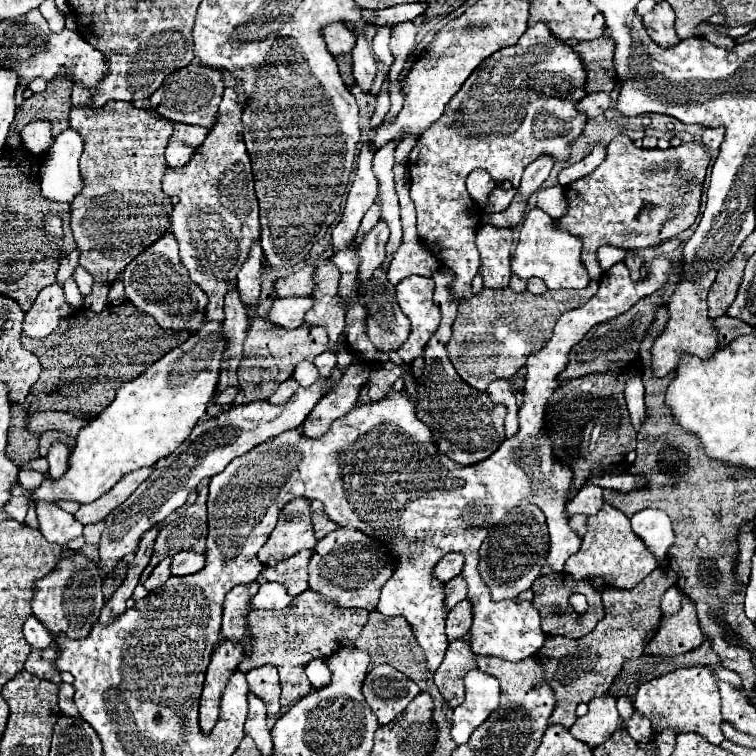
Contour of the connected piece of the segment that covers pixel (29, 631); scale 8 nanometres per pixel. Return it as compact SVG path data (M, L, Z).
M33 616L27 618L25 626L23 626L23 634L25 634L25 640L31 648L37 648L37 650L45 650L51 646L53 642L53 636L49 634L49 630L39 622L35 620Z

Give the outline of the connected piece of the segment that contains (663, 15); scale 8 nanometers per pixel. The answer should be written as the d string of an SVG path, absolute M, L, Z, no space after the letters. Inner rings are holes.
M667 2L655 4L655 8L643 16L643 22L653 42L661 48L671 48L681 42L681 38L675 32L675 12Z

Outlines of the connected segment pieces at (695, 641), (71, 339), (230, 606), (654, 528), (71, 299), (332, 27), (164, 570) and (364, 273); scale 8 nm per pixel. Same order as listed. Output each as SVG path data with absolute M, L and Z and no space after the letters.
M685 596L681 610L669 620L663 620L653 640L645 646L649 656L677 656L689 650L699 648L705 642L705 636L699 628L695 604Z
M123 302L121 306L107 304L101 314L91 314L87 308L81 308L65 318L45 340L31 340L33 346L23 334L23 348L39 358L43 372L31 388L25 404L13 404L7 458L17 466L39 458L37 438L33 440L33 434L27 430L27 414L57 410L75 414L77 418L93 418L113 402L113 396L123 382L135 380L155 360L161 360L189 336L189 332L163 330L151 316L133 308L129 302Z
M259 582L253 584L239 584L225 596L225 610L223 610L223 636L235 644L241 644L247 654L251 654L251 632L247 626L249 614L249 600L257 594Z
M641 510L631 518L633 532L645 542L655 560L665 560L673 546L675 532L671 518L661 510Z
M73 278L65 280L63 290L65 290L65 300L67 300L69 304L73 304L73 308L77 308L77 306L83 304L83 296L81 296L81 292L79 292L79 288L77 288L77 284L75 284Z
M329 24L329 26L325 26L323 34L325 34L325 40L327 40L327 48L333 56L353 52L353 44L355 44L357 38L345 24Z
M167 558L167 560L161 560L157 566L155 566L155 570L151 572L151 576L147 578L147 582L143 584L147 590L155 590L155 588L159 588L171 574L169 574L169 568L171 568L171 558Z
M377 222L377 226L365 236L363 244L359 246L359 288L361 292L367 288L369 280L373 278L373 272L383 264L385 260L385 244L389 240L389 228L385 222Z

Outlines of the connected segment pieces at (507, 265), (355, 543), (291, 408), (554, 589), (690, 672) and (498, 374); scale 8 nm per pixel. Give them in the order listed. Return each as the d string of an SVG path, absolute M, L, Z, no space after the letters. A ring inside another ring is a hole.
M485 224L477 232L477 248L481 252L481 274L485 288L507 288L511 276L511 242L509 228Z
M337 528L319 540L309 562L309 588L325 598L331 598L341 608L373 610L377 606L383 584L395 572L395 558L383 542L363 534L357 528Z
M327 350L321 356L317 356L313 364L317 366L317 370L321 374L321 382L317 382L309 388L299 388L295 392L295 396L291 396L289 402L271 404L267 400L257 400L257 402L235 404L215 418L197 422L191 436L181 446L177 446L175 452L161 458L157 462L155 472L121 504L121 508L113 510L105 518L105 530L99 540L99 568L105 570L107 574L111 574L113 568L119 564L119 560L123 560L127 554L133 554L137 550L141 536L149 528L163 522L171 512L175 512L179 506L183 506L193 488L197 488L203 480L223 472L225 466L233 458L249 452L257 444L261 444L285 430L301 426L305 422L305 418L309 416L309 412L315 408L315 404L327 394L325 380L337 366L337 352Z
M561 572L561 574L545 574L545 576L539 576L535 582L533 582L533 604L535 608L539 610L541 614L541 624L543 624L543 632L549 634L549 636L565 636L565 638L583 638L585 634L589 634L595 624L603 618L603 604L601 604L601 594L591 586L589 580L585 582L577 582L573 580L569 574ZM571 594L585 594L587 596L587 602L589 602L589 608L587 608L587 614L577 614L573 610L573 606L569 604L569 596Z
M707 666L679 668L643 682L635 694L635 710L643 712L651 720L655 734L673 728L677 732L697 732L711 744L723 742L719 684Z
M591 280L583 290L549 290L543 296L531 292L517 294L513 290L481 290L469 300L459 302L457 318L453 322L453 336L449 340L449 360L461 380L471 388L485 392L497 378L511 378L525 366L527 356L543 348L555 328L555 322L567 310L583 306L595 296L597 280Z

